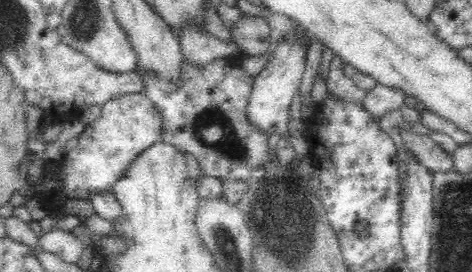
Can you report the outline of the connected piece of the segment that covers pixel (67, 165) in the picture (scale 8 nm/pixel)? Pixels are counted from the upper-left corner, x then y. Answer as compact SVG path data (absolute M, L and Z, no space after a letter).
M142 91L108 99L101 107L99 117L85 125L78 135L77 145L69 151L65 150L59 160L49 159L41 177L28 191L53 216L59 217L71 199L93 200L113 192L114 186L127 178L139 155L162 141L161 112Z

